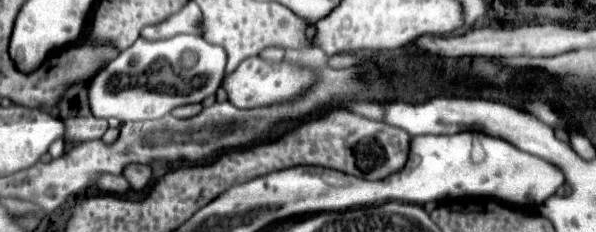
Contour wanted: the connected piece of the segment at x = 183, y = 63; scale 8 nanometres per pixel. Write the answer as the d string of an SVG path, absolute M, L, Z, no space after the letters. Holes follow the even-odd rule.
M178 34L160 42L146 42L138 38L98 76L92 78L90 110L98 118L118 118L120 122L156 120L166 116L176 106L202 102L206 96L214 94L224 78L224 66L224 50L220 46L208 44L196 34ZM194 66L198 66L198 72L192 72Z

